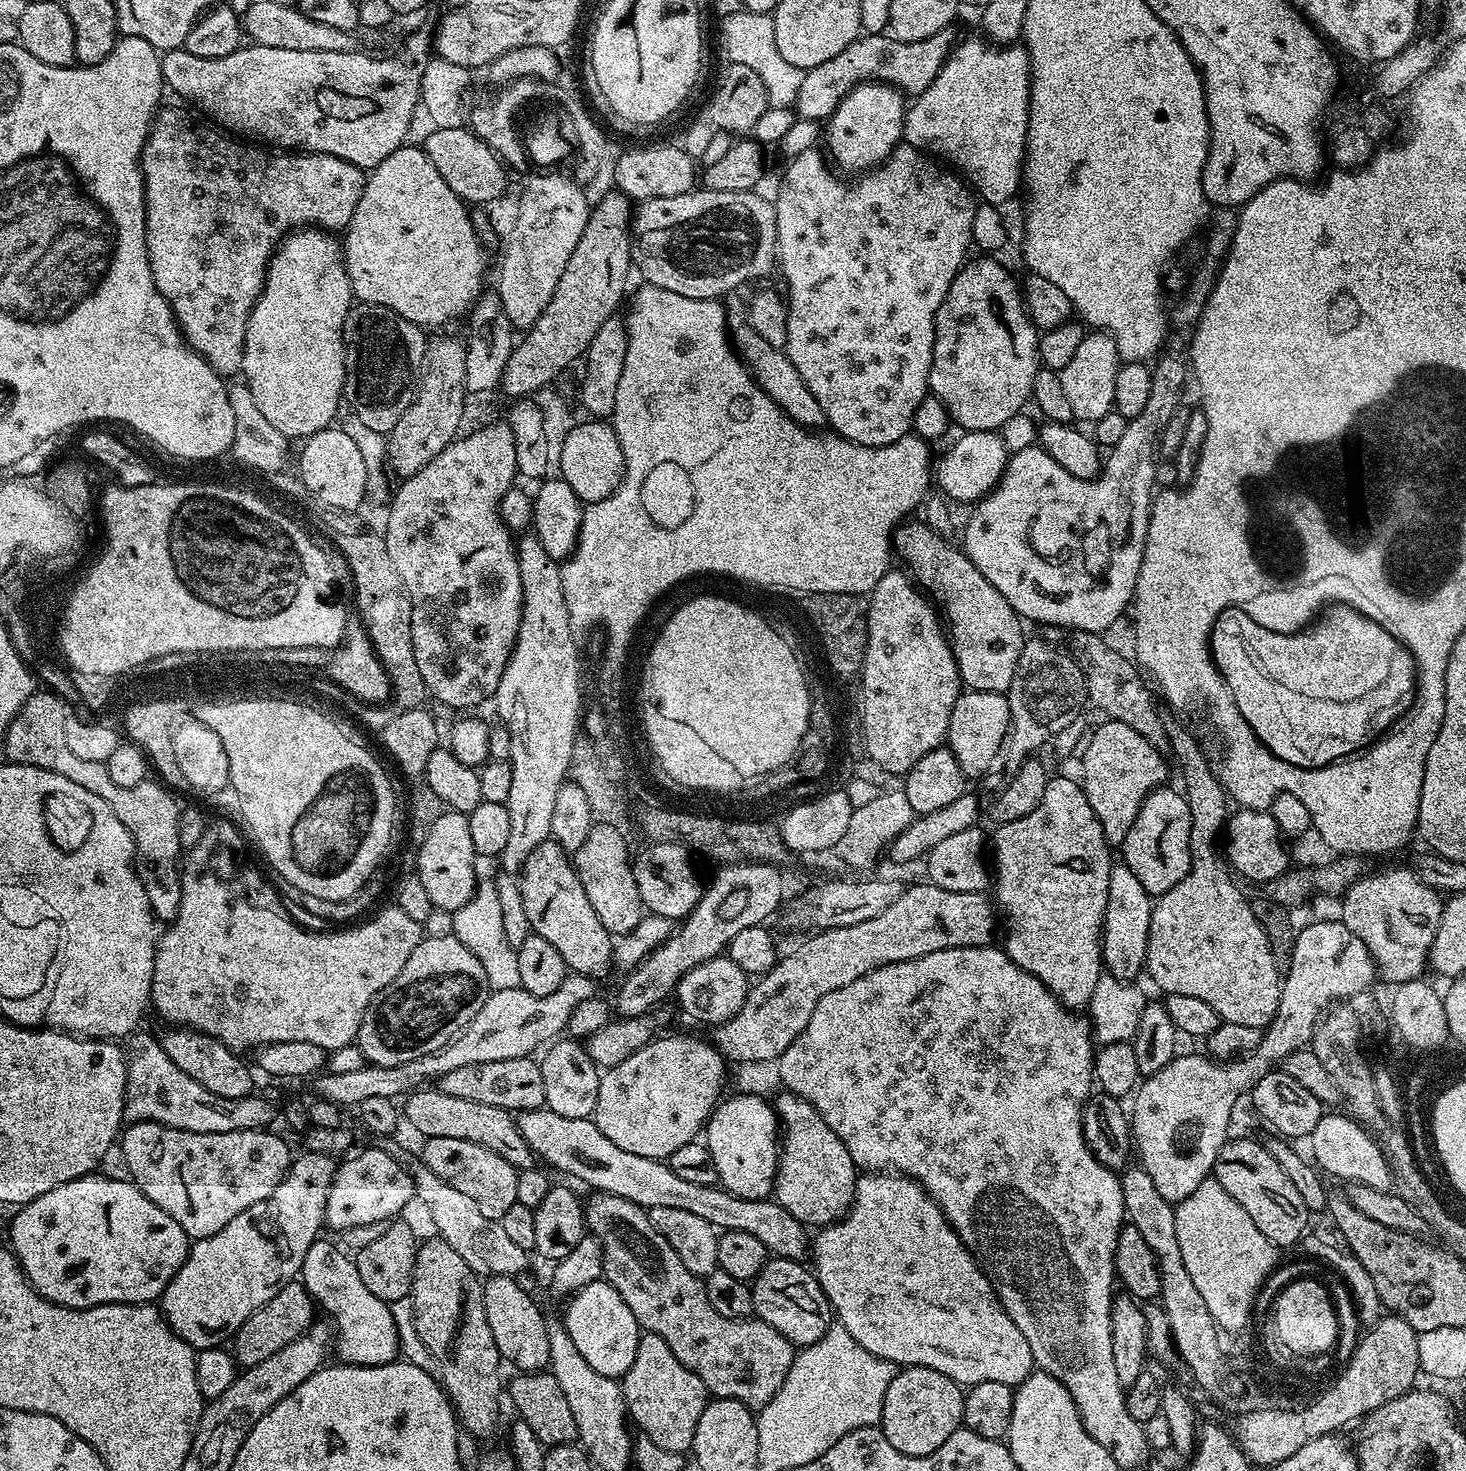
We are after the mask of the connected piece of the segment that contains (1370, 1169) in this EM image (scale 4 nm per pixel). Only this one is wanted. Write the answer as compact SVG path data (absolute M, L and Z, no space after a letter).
M1331 1112L1321 1116L1318 1126L1314 1126L1310 1137L1312 1143L1310 1156L1317 1169L1329 1177L1337 1176L1338 1179L1348 1180L1347 1182L1352 1184L1391 1185L1392 1171L1384 1156L1383 1147L1371 1140L1369 1129L1353 1120L1348 1114L1339 1116L1338 1113Z

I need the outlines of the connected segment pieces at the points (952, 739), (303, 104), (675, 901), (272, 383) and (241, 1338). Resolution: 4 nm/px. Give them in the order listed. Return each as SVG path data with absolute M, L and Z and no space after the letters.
M961 691L950 714L946 747L954 754L954 758L958 758L958 766L962 766L965 777L983 777L994 754L998 754L998 748L1008 736L1008 727L1011 724L1010 706L1005 693Z
M428 31L410 33L393 56L384 56L373 64L363 50L274 50L274 46L252 44L241 46L222 58L198 58L184 47L174 48L163 53L160 69L169 89L173 88L182 99L201 108L209 116L209 121L217 120L212 122L229 133L245 132L248 135L245 137L284 150L330 154L359 168L371 170L390 158L390 154L407 141L404 139L412 128L412 115L416 108L418 112L420 104L422 74L426 74L426 66L433 58L434 36Z
M649 843L647 847L648 849L634 860L634 882L638 882L638 894L651 915L679 922L688 916L690 910L694 910L694 906L698 906L698 902L704 897L706 884L703 879L700 881L700 872L695 864L697 861L693 853L682 845Z
M308 226L303 230L293 231L281 240L279 248L272 253L272 260L268 264L268 273L264 279L264 289L260 291L260 297L257 298L256 305L252 307L252 312L248 316L246 338L244 339L242 376L250 393L253 394L254 405L258 406L258 410L262 412L262 417L266 418L274 426L275 430L280 430L287 438L313 436L318 430L329 427L335 421L332 419L335 418L340 404L342 408L342 397L344 395L344 323L353 303L354 297L350 286L350 278L346 274L342 244L333 233Z
M293 1282L282 1286L266 1306L262 1306L254 1314L250 1314L247 1322L235 1334L234 1355L236 1363L241 1369L258 1366L258 1362L270 1358L270 1354L278 1354L282 1346L290 1346L294 1338L298 1338L317 1319L318 1305L312 1295L304 1289L300 1282Z

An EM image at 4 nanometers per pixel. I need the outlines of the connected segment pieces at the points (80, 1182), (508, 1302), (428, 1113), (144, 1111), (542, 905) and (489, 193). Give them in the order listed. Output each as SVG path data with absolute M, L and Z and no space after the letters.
M93 1174L74 1178L70 1182L62 1182L62 1186L54 1186L54 1190L46 1190L46 1194L34 1198L29 1204L19 1205L15 1209L16 1217L12 1220L10 1247L16 1253L16 1261L20 1263L20 1269L24 1271L26 1278L31 1282L32 1289L42 1298L63 1308L93 1308L103 1304L150 1304L159 1301L167 1284L174 1278L176 1271L188 1257L190 1237L182 1230L182 1226L178 1226L178 1222L174 1222L174 1218L170 1218L170 1214L166 1214L166 1210L162 1210L154 1202L150 1202L150 1198L146 1198L140 1187L133 1184L131 1179L115 1180L112 1176L100 1175Z
M489 1276L483 1286L486 1322L490 1322L490 1334L494 1334L494 1346L498 1346L501 1361L509 1360L521 1373L547 1369L550 1358L547 1319L532 1301L533 1293L522 1290L510 1276Z
M425 1086L409 1092L403 1104L403 1119L414 1131L421 1132L421 1137L462 1138L462 1142L478 1142L478 1146L494 1150L494 1154L506 1158L506 1162L510 1162L518 1170L533 1167L534 1157L528 1149L526 1138L522 1138L513 1113L504 1108L486 1106L486 1102L470 1102L470 1098L454 1098L441 1092L436 1086Z
M137 1030L127 1037L126 1059L128 1077L124 1095L125 1121L149 1120L162 1126L194 1133L234 1133L244 1129L267 1129L278 1118L277 1105L260 1094L246 1098L223 1098L199 1086L189 1074L170 1060L161 1041L145 1030Z
M551 838L544 840L520 867L518 879L533 933L546 938L546 942L562 954L569 973L593 978L606 975L608 967L611 969L614 964L614 937L598 922L598 914L594 914L586 890L582 890L582 882L578 882L576 865L569 852Z
M468 126L433 127L431 131L432 133L422 141L426 158L430 158L438 174L442 174L446 186L450 186L450 190L454 190L460 200L469 206L484 206L480 204L492 204L495 200L503 198L504 191L508 188L509 169L482 137L476 135Z

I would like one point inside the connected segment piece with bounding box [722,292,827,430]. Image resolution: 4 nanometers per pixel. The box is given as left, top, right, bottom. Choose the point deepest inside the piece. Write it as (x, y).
(771, 368)

